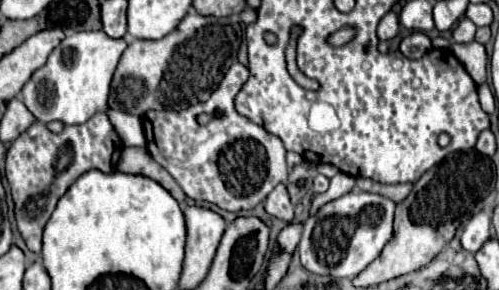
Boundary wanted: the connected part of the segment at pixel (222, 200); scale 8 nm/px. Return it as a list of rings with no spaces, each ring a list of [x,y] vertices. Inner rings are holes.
[[[233,64],[207,102],[179,112],[149,110],[143,116],[147,150],[153,160],[175,178],[189,198],[195,202],[211,202],[227,212],[251,210],[261,204],[277,184],[287,182],[285,148],[281,140],[233,108],[235,94],[245,86],[247,78],[249,70],[241,64]],[[215,108],[225,110],[225,116],[201,126],[197,116],[213,112]]]

